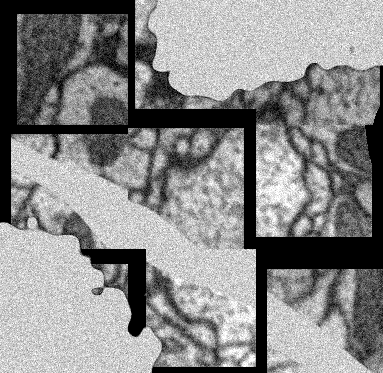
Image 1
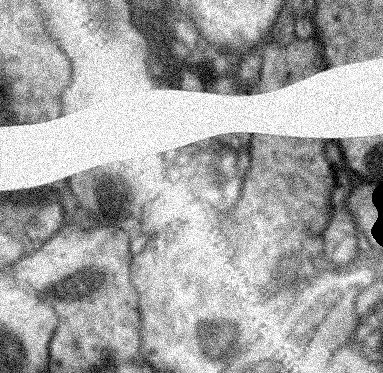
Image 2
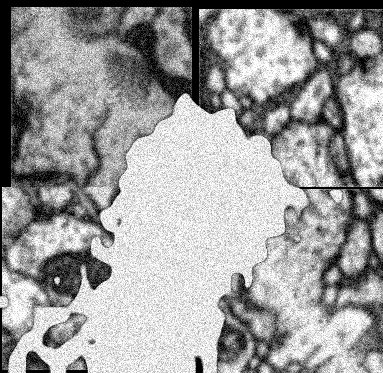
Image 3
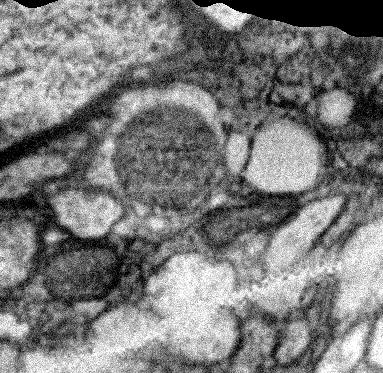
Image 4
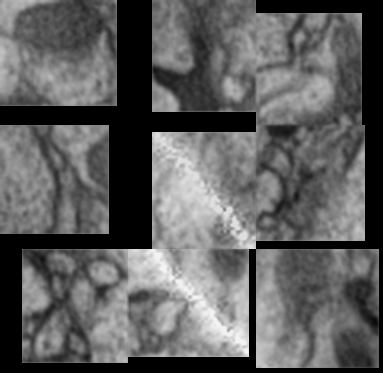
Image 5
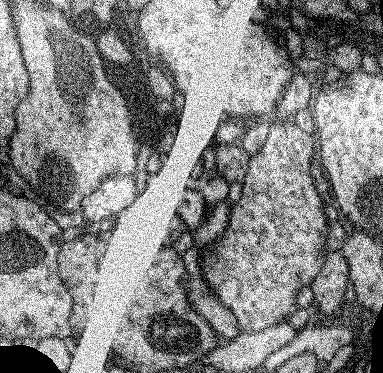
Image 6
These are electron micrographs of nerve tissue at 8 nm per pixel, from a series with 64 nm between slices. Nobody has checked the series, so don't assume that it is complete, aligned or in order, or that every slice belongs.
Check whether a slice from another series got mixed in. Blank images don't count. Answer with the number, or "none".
4

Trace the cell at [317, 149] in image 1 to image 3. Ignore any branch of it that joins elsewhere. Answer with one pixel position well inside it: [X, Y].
[363, 209]

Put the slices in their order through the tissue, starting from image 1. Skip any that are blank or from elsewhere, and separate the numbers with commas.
1, 5, 3, 6, 2

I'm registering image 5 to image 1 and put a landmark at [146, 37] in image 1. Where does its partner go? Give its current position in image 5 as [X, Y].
[175, 66]

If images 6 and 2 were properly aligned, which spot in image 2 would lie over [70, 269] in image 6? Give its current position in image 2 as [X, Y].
[140, 288]

